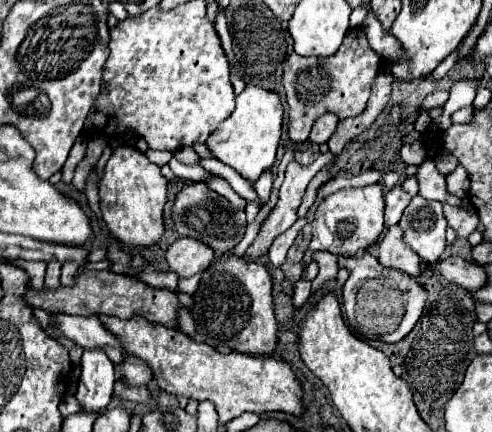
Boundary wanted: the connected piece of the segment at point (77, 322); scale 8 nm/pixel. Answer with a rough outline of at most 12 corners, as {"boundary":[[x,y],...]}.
{"boundary":[[32,308],[48,336],[102,350],[114,364],[124,350],[98,316],[66,316]]}

